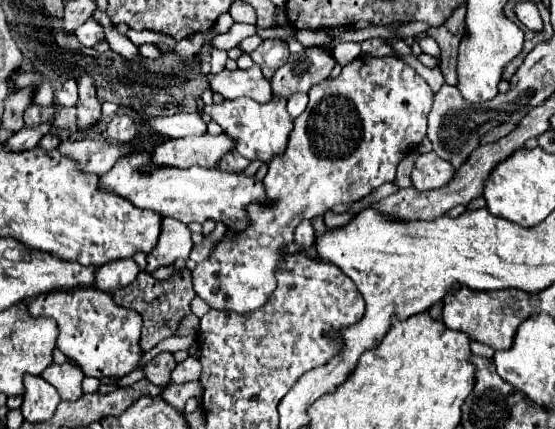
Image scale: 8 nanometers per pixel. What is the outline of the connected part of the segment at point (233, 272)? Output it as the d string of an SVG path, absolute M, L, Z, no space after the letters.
M360 56L358 60L354 60L352 64L344 66L340 76L334 78L334 80L324 80L322 84L310 88L308 92L310 96L310 102L308 102L308 108L294 120L294 130L290 132L288 136L288 144L282 152L282 156L274 156L268 164L268 174L264 176L264 186L266 186L266 194L270 198L270 206L258 206L258 204L252 204L250 210L248 210L248 216L250 216L250 226L244 230L244 232L238 232L238 236L234 240L230 238L222 238L212 256L206 258L204 262L196 264L196 268L192 270L192 284L194 284L194 292L196 296L200 296L208 306L212 308L220 308L220 310L234 310L234 312L252 312L252 310L258 310L262 308L262 304L268 300L268 296L274 292L276 284L274 284L274 272L276 272L276 264L278 264L278 258L282 258L284 254L280 252L282 246L290 244L294 240L294 230L296 226L302 222L302 220L312 220L314 216L320 216L320 214L326 214L332 206L336 204L352 204L356 200L362 200L364 196L368 196L372 190L380 188L382 184L386 182L392 182L394 176L396 176L396 166L398 162L408 154L412 152L424 138L426 138L426 120L428 120L428 112L432 108L432 96L434 92L430 90L430 86L416 74L414 68L410 68L408 64L404 64L402 60L398 58L372 58L372 56Z

